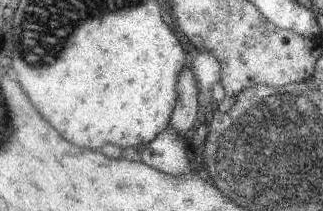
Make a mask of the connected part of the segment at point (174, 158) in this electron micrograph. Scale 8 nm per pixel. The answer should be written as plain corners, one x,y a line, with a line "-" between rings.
169,125
164,131
139,149
141,160
155,170
176,177
187,174
189,168
190,145

